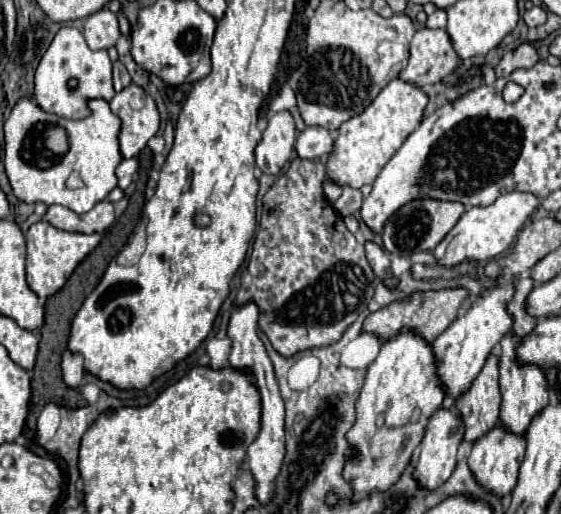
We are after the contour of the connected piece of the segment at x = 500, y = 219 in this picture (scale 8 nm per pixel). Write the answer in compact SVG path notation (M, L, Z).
M525 191L503 193L495 203L487 207L469 207L461 215L457 225L447 233L447 237L433 249L433 255L437 257L439 263L447 267L457 265L463 259L471 259L471 261L491 259L503 253L513 243L513 239L517 237L517 233L521 231L521 227L537 207L539 207L539 197Z

